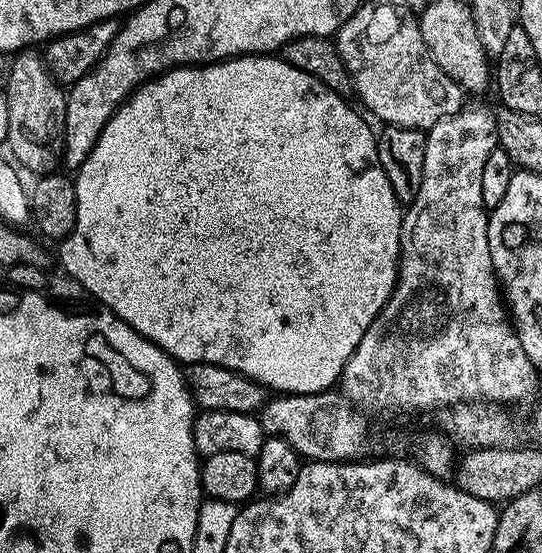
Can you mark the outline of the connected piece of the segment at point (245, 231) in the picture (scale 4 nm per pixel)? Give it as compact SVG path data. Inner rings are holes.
M241 54L241 55L239 55L239 57L237 57L237 58L224 58L224 59L223 59L223 61L221 61L221 62L209 62L209 63L206 63L206 64L200 64L200 65L198 65L198 66L177 66L177 67L175 67L175 69L173 69L173 70L164 70L164 71L163 71L163 73L162 73L162 74L160 74L160 75L158 75L158 76L156 76L156 77L154 77L154 78L152 78L152 79L150 79L150 80L148 80L148 81L146 81L146 82L144 82L144 83L143 83L143 85L142 85L142 86L139 86L139 87L137 87L137 89L136 89L136 90L134 90L134 91L133 91L133 92L132 92L132 93L131 93L131 95L129 95L129 97L128 97L128 98L127 98L127 99L125 99L125 101L124 101L124 102L122 102L122 103L121 103L121 104L120 104L120 105L119 105L119 107L117 107L117 109L115 109L115 115L113 115L113 117L111 117L111 119L110 119L110 120L109 120L109 121L108 121L108 122L107 122L107 123L106 123L106 124L105 124L105 128L104 128L104 129L103 129L103 131L102 131L102 132L101 132L101 136L100 136L100 137L99 137L99 139L98 139L98 140L97 140L97 144L93 144L93 148L92 148L92 149L91 149L91 151L90 151L90 152L89 152L89 156L88 156L88 157L87 157L87 159L86 159L86 160L84 160L84 162L83 162L83 163L82 163L82 164L80 164L80 165L79 165L79 166L78 166L78 168L77 168L77 169L76 169L76 170L75 170L75 171L74 171L74 174L73 174L73 181L74 181L74 183L75 183L75 195L76 195L76 196L77 196L77 208L76 208L76 209L75 209L75 226L74 226L74 227L73 227L73 229L71 229L71 231L69 231L69 232L68 232L68 233L67 233L67 237L66 237L66 238L64 238L64 239L62 239L62 241L60 241L60 242L59 242L59 243L58 243L58 246L59 246L59 262L60 262L60 264L61 264L61 265L63 265L63 270L64 270L64 272L65 272L65 273L67 273L67 274L68 274L68 276L69 276L69 277L71 277L71 278L76 278L76 280L77 280L77 281L79 281L79 282L80 282L80 284L81 284L81 285L83 285L83 286L84 286L84 288L85 288L85 289L87 289L87 290L88 290L88 292L89 292L89 293L91 293L91 294L92 294L92 296L93 296L93 297L95 297L95 298L96 298L96 300L97 300L97 301L99 301L99 302L96 302L96 303L98 303L98 305L99 305L99 306L100 306L100 307L103 307L103 308L106 308L106 309L108 309L108 310L112 310L112 311L113 311L113 313L114 313L114 314L116 314L116 315L117 315L117 316L118 316L118 317L119 317L119 318L120 318L120 319L121 319L121 320L125 320L125 324L129 324L129 325L130 325L130 326L132 326L132 327L133 327L133 328L134 328L134 330L136 330L136 331L137 331L137 332L138 332L138 334L140 334L140 335L141 335L141 336L145 336L145 337L146 337L146 338L148 338L148 339L149 339L149 340L150 340L150 342L152 342L152 343L153 343L153 344L157 344L157 345L158 345L158 346L160 346L160 348L162 348L162 349L163 349L163 351L165 351L165 353L167 353L167 354L170 354L170 355L171 355L171 357L172 357L172 358L174 358L174 359L175 359L175 361L176 361L176 362L178 362L178 363L180 363L180 364L190 364L190 363L193 363L193 362L208 362L208 363L209 363L209 364L217 364L217 365L218 365L218 366L224 366L224 367L225 367L225 368L229 368L229 369L230 369L230 370L236 370L236 371L237 371L237 372L241 372L241 373L242 373L242 374L244 374L244 375L245 375L245 376L249 376L249 377L250 377L250 378L252 378L252 379L253 379L253 380L257 380L257 381L258 381L258 382L259 382L259 383L261 383L261 385L262 385L262 386L265 386L265 387L267 387L267 389L268 389L268 391L271 391L271 392L278 392L278 393L279 393L279 394L280 394L280 395L282 395L282 394L319 394L319 393L321 393L321 392L322 392L322 390L330 390L330 389L332 389L332 387L334 387L334 386L335 386L335 385L336 385L336 383L338 383L338 382L339 382L339 381L340 381L340 379L342 379L342 377L343 377L343 369L344 369L344 368L345 368L345 364L346 364L346 363L347 363L347 361L348 361L348 360L349 360L349 356L353 356L353 352L357 352L357 344L361 344L361 338L362 338L362 337L363 337L363 336L365 336L365 332L366 332L366 331L367 331L367 330L368 330L368 328L370 328L370 327L371 327L371 325L372 325L372 324L373 324L373 320L374 320L374 319L375 319L375 317L376 317L376 316L377 316L377 315L378 315L378 314L379 314L379 313L381 313L381 312L382 312L382 311L383 311L383 309L384 309L384 308L385 308L385 304L386 304L386 303L387 303L387 301L388 301L388 300L389 300L389 296L390 296L390 295L391 295L391 294L392 294L392 292L393 292L393 291L395 291L395 282L396 282L396 280L398 280L398 278L399 278L399 249L400 249L400 248L401 248L401 232L402 232L402 231L403 231L403 211L404 211L404 207L403 207L403 206L402 206L402 205L401 205L401 203L400 203L400 202L399 202L399 201L398 201L398 200L397 200L397 196L396 196L396 195L395 195L395 193L394 193L394 192L393 192L393 188L392 188L392 187L391 187L391 185L390 185L390 184L389 184L389 176L385 176L385 168L381 168L381 160L380 160L380 159L379 159L379 153L378 153L378 152L377 152L377 134L376 134L376 131L375 131L375 130L374 130L374 129L373 129L373 130L372 130L372 131L371 131L371 126L370 126L370 124L369 124L369 123L367 123L367 122L366 122L366 120L365 120L365 119L363 119L363 118L362 118L362 116L363 116L363 117L364 117L364 115L363 115L363 114L362 114L362 113L360 113L360 111L359 111L359 110L358 110L358 109L356 109L356 110L357 110L357 111L355 111L355 110L354 110L354 108L353 108L353 107L351 107L351 106L350 106L350 104L349 104L349 103L347 103L347 101L348 101L348 99L347 99L347 98L346 98L346 97L344 97L344 95L342 95L342 94L338 94L338 93L337 93L337 92L336 92L336 91L335 91L335 90L334 90L334 89L333 89L333 88L329 88L329 87L328 87L328 86L326 86L326 85L325 85L325 84L321 84L321 80L320 80L320 79L319 79L319 77L317 77L317 75L315 75L315 74L310 74L310 73L309 73L309 72L305 72L305 71L304 71L304 70L298 70L298 69L297 69L297 68L293 68L293 64L289 64L289 63L288 63L288 62L286 62L286 61L285 61L285 59L284 59L284 58L282 58L282 56L272 56L272 55L271 55L271 54Z

